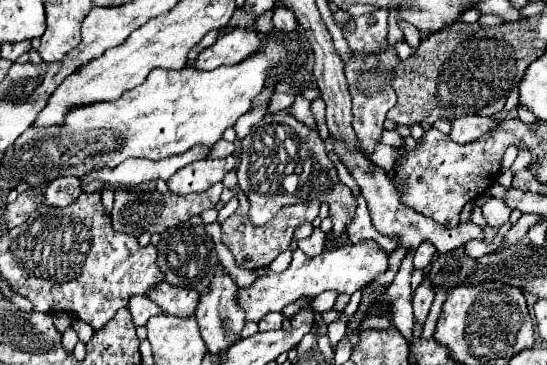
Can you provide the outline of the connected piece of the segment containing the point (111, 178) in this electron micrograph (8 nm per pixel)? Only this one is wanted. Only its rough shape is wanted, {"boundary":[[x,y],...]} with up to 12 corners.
{"boundary":[[194,147],[162,161],[126,159],[114,169],[82,175],[86,187],[102,181],[136,187],[168,181],[184,165],[204,159],[210,149]]}

